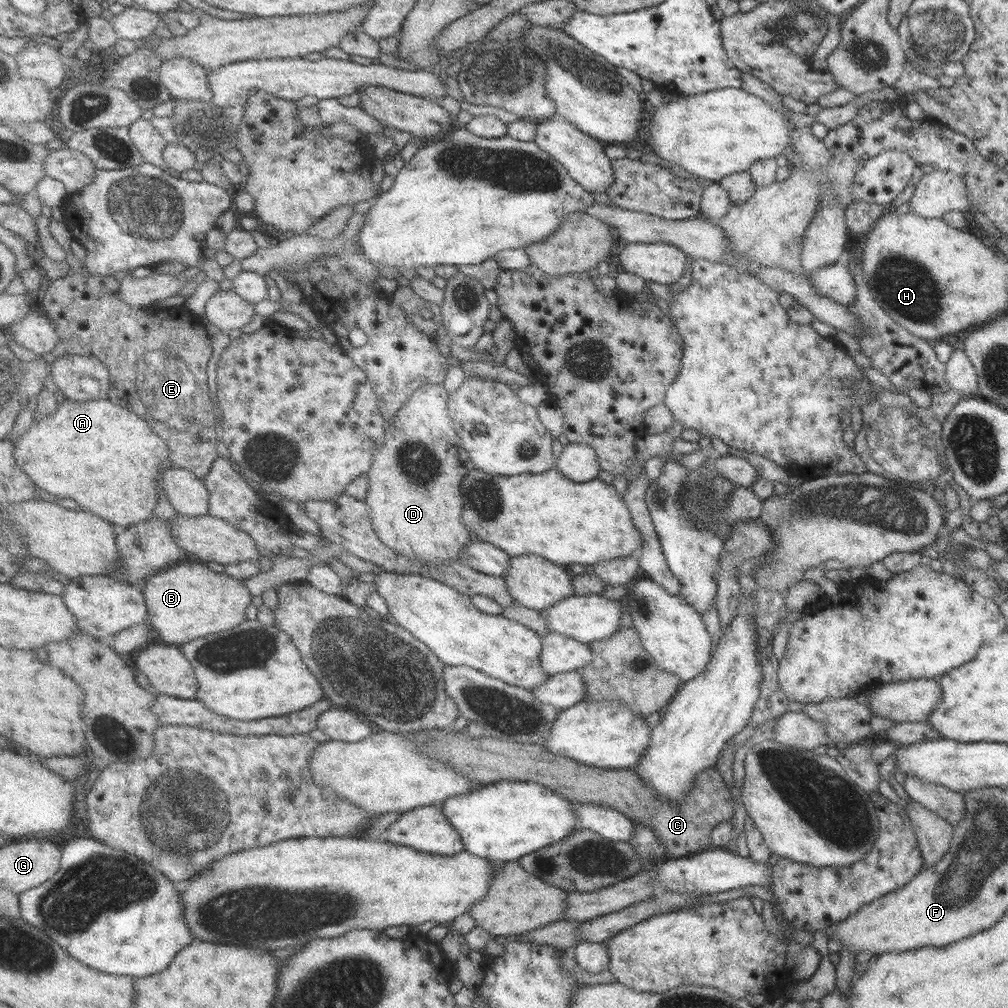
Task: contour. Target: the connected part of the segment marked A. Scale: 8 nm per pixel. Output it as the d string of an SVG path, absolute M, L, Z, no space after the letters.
M65 398L55 414L37 416L23 436L11 438L11 441L16 448L14 455L18 465L43 492L47 490L61 498L73 498L83 509L106 518L119 530L151 519L159 498L157 488L163 488L157 483L159 466L163 460L169 460L172 453L169 443L149 422L108 398L87 402Z

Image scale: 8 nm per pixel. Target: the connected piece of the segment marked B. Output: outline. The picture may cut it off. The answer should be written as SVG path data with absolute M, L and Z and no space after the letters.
M189 559L157 572L141 584L149 607L149 625L167 645L182 646L209 634L234 629L247 621L251 592L243 580L213 572L204 562Z

